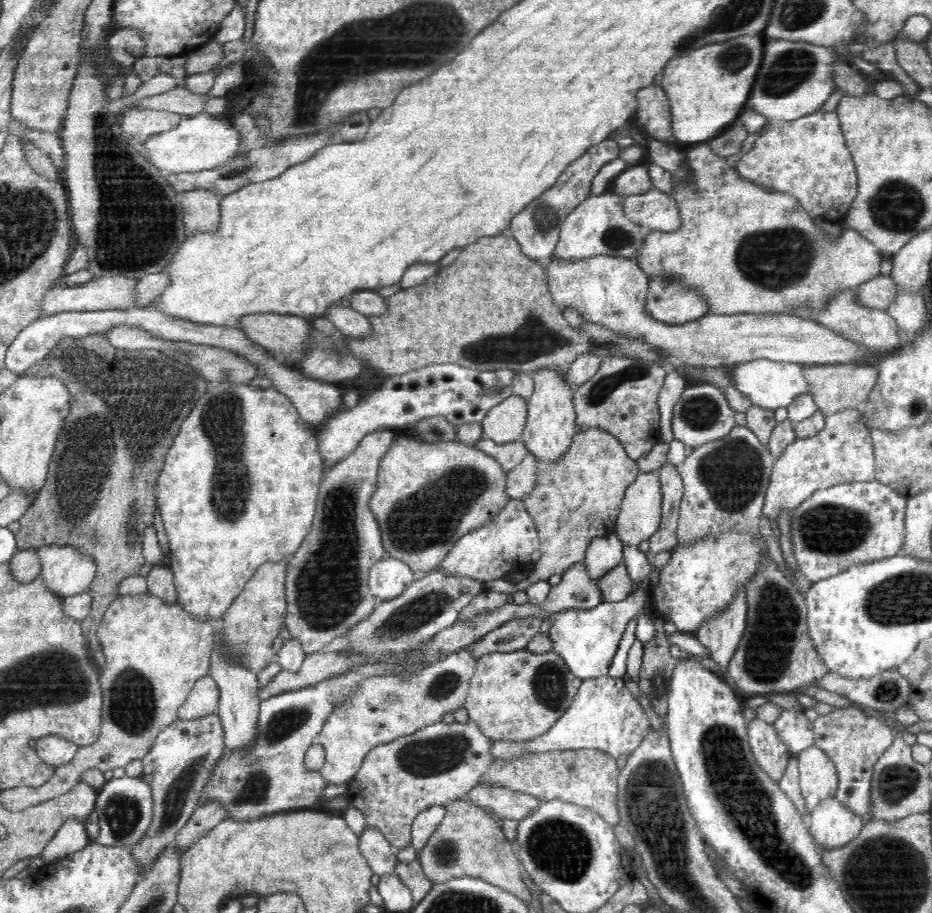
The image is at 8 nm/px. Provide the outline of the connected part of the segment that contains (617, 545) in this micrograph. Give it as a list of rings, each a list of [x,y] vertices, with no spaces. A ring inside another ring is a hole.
[[[615,533],[592,538],[588,543],[584,560],[590,577],[600,579],[610,572],[623,559],[622,545]]]

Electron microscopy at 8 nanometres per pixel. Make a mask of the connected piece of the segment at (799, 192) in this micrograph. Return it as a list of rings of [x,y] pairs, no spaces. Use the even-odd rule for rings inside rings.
[[[835,110],[808,114],[807,117],[792,122],[772,119],[766,127],[765,132],[755,140],[752,148],[742,156],[738,156],[735,164],[737,176],[752,181],[752,184],[769,192],[788,193],[788,196],[794,198],[798,206],[812,218],[824,217],[833,223],[840,222],[858,194],[859,179],[855,161],[845,143],[839,112]]]

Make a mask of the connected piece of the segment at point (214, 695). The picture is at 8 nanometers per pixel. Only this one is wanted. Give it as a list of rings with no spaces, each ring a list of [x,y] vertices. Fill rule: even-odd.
[[[210,674],[199,678],[177,710],[178,718],[185,721],[198,720],[216,713],[219,706],[219,686]]]

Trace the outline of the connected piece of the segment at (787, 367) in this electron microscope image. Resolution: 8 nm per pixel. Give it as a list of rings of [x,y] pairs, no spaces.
[[[770,359],[740,362],[733,366],[732,381],[736,392],[748,397],[756,406],[772,410],[790,406],[800,394],[812,393],[804,377],[804,366],[798,363],[781,363]]]

